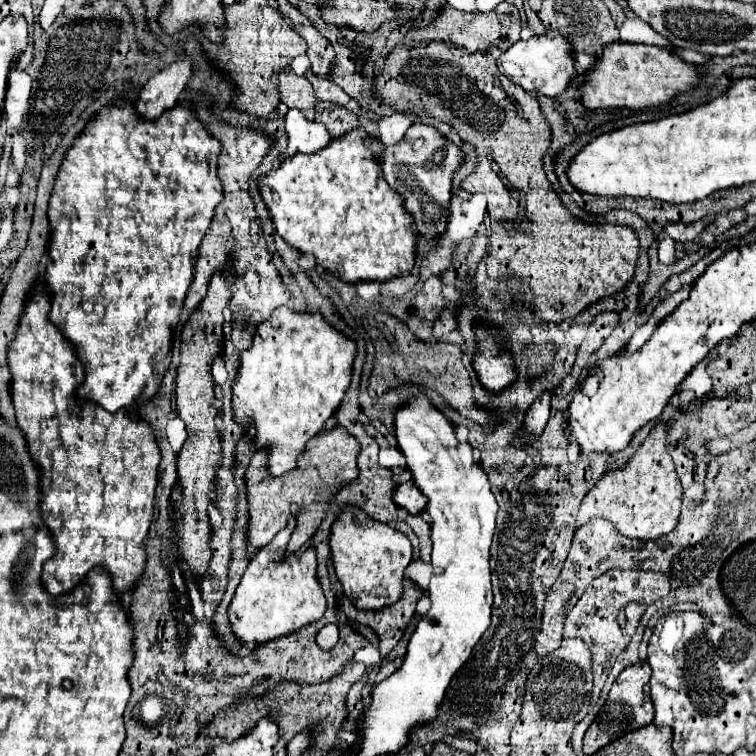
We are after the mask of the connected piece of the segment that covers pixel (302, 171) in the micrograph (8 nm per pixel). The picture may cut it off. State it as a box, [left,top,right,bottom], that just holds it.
[259,129,417,283]

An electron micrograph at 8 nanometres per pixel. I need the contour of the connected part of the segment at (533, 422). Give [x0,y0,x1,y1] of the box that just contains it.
[525,393,549,435]

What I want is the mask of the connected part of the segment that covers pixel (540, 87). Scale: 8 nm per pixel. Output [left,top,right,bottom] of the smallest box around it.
[497,31,575,97]

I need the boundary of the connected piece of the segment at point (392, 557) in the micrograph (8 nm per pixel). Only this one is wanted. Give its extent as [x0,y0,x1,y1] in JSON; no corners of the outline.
[331,507,411,609]

